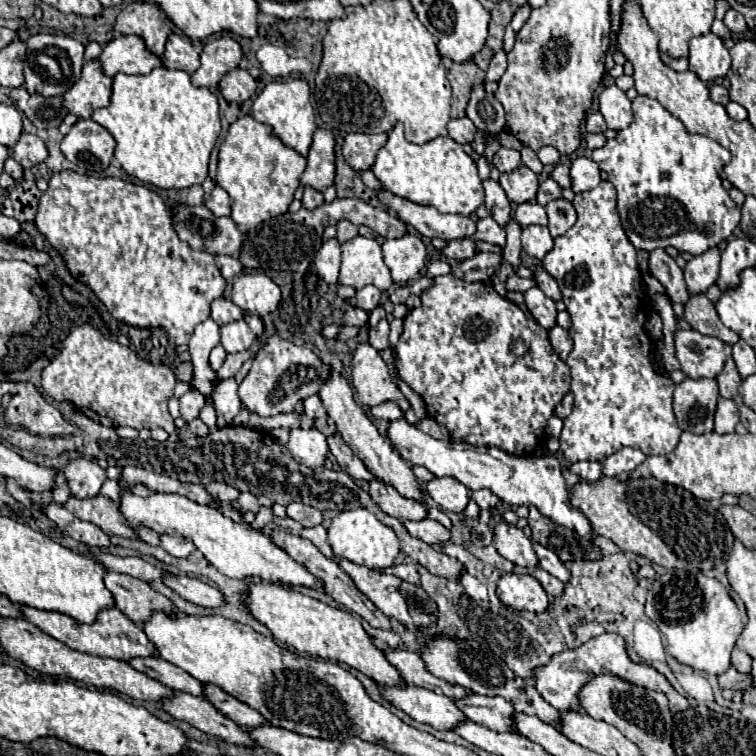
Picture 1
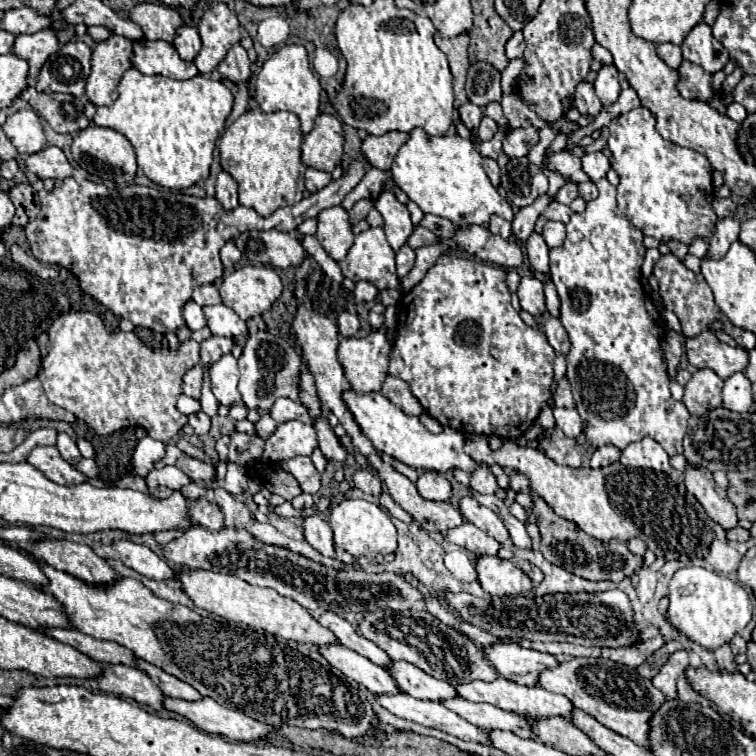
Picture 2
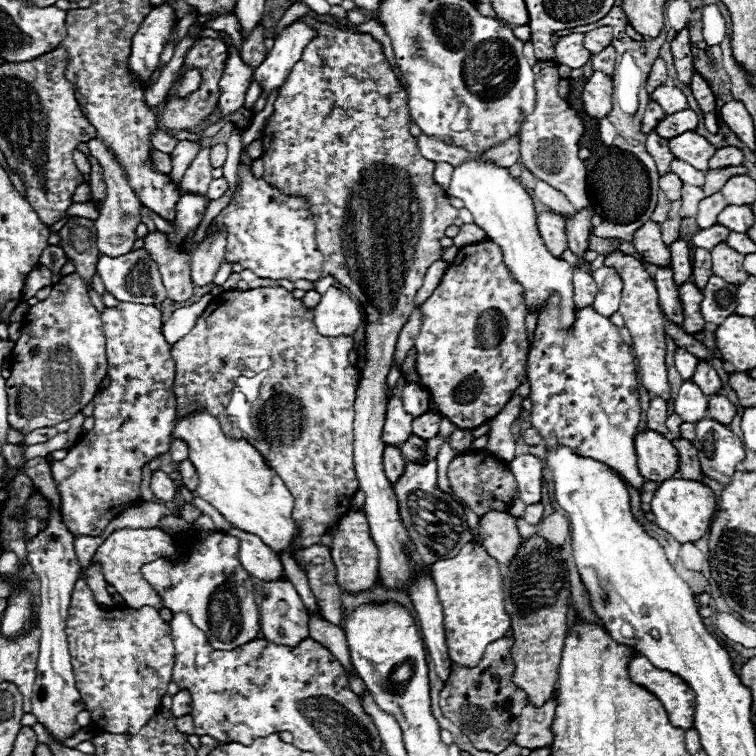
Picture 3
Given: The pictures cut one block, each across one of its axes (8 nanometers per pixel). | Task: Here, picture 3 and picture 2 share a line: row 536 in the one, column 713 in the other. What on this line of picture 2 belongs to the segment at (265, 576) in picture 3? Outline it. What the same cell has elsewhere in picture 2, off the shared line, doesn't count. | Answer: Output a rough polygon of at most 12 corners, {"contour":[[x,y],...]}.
{"contour":[[720,220],[706,256],[722,258],[738,240],[740,222]]}

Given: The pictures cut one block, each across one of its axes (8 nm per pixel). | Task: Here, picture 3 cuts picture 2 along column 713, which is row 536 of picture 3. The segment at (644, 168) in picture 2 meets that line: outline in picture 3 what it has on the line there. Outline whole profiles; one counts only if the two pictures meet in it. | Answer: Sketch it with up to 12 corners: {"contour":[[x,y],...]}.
{"contour":[[194,534],[140,568],[216,650],[260,632],[240,540]]}

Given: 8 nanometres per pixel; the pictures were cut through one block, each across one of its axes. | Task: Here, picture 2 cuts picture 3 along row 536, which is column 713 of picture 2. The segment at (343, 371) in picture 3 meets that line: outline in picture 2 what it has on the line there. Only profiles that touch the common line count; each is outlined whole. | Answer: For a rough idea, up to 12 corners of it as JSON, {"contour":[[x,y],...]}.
{"contour":[[674,254],[654,276],[666,310],[686,338],[708,330],[722,312],[702,274]]}

